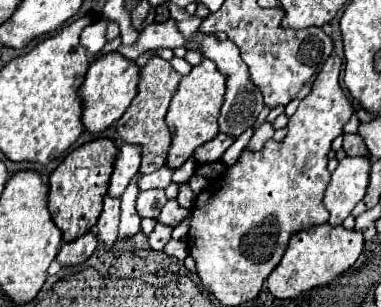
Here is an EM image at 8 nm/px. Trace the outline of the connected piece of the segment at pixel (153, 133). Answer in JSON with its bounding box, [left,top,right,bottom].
[115,57,181,173]

